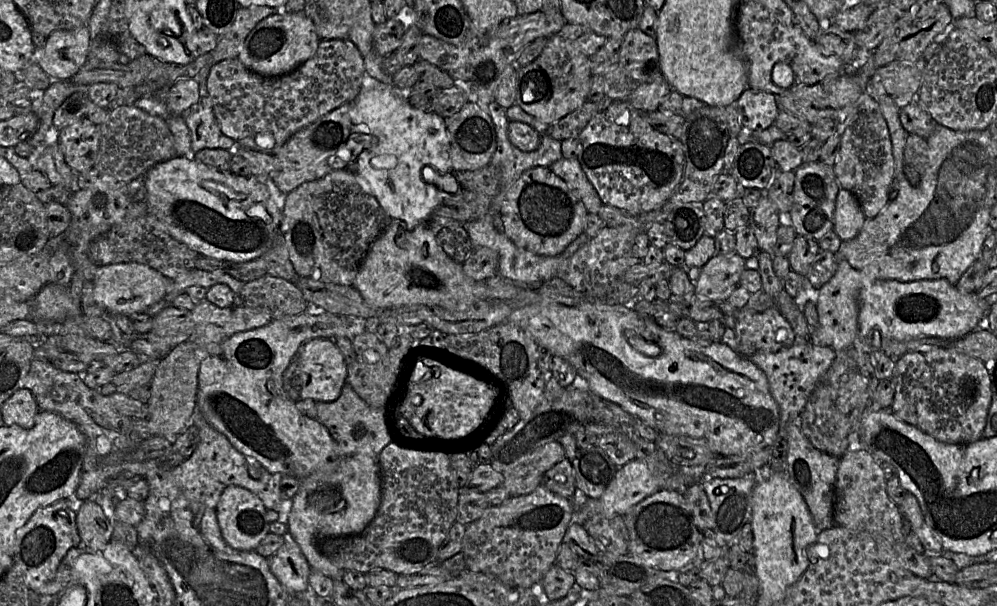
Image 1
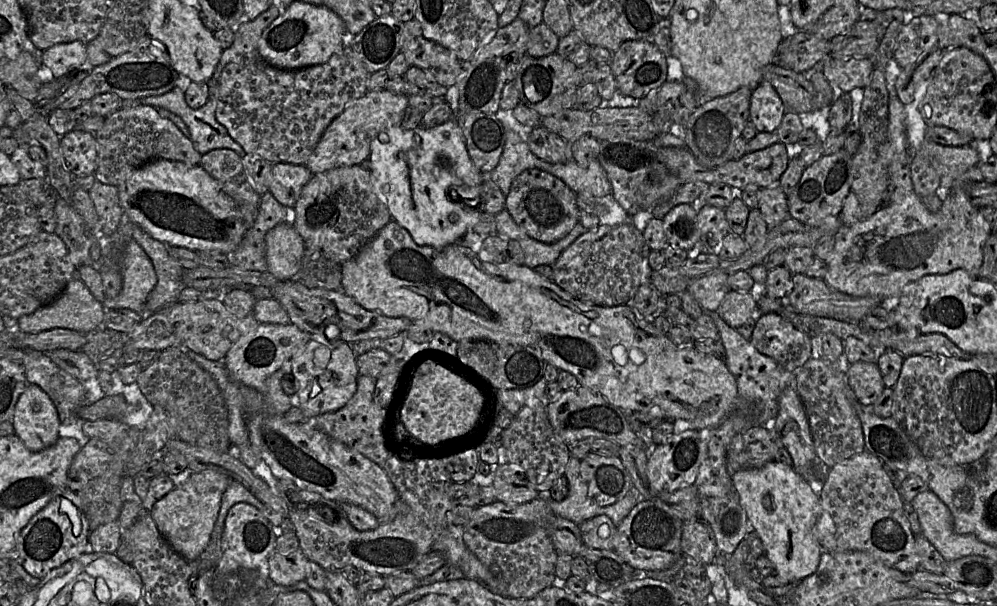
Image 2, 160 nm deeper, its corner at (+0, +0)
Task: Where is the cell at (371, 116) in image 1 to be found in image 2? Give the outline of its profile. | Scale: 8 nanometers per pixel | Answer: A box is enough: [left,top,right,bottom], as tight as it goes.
[367,117,484,249]

